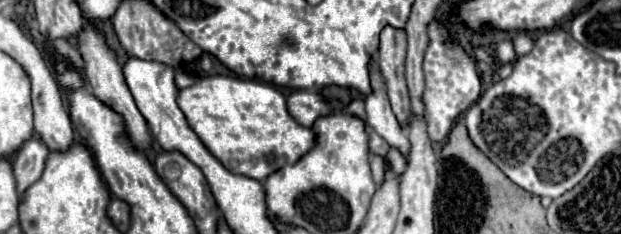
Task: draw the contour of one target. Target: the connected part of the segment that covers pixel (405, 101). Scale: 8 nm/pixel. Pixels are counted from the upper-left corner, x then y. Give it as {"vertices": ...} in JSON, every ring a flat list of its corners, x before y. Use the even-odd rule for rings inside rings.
{"vertices":[[386,27,380,33,380,71,384,75,392,111,404,125,410,117,410,97,404,79,404,59,406,59,406,33,394,27]]}

